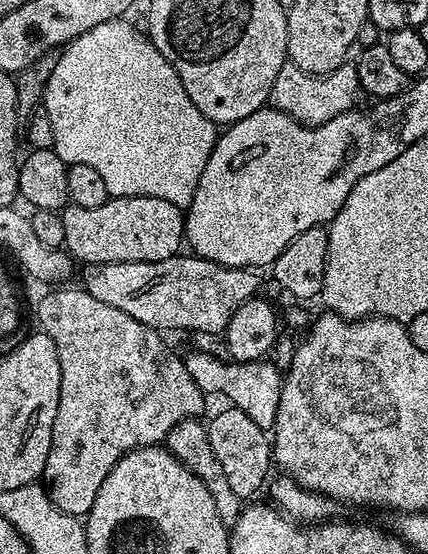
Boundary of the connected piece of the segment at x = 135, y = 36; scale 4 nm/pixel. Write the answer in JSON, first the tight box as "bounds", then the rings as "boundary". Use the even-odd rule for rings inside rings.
{"bounds":[44,18,220,201],"boundary":[[[125,18],[104,21],[104,25],[96,25],[96,29],[88,29],[88,33],[80,33],[80,37],[76,37],[66,44],[64,50],[59,54],[56,69],[52,73],[52,77],[48,77],[44,100],[44,109],[52,121],[52,133],[54,134],[52,150],[68,165],[75,163],[76,165],[89,165],[90,168],[96,169],[96,173],[104,180],[104,185],[113,198],[154,197],[154,191],[166,191],[166,195],[162,195],[160,201],[173,201],[174,195],[178,195],[178,199],[182,199],[182,195],[186,195],[186,199],[192,201],[198,188],[200,173],[204,173],[204,165],[208,161],[214,148],[214,142],[217,141],[220,134],[219,128],[211,119],[204,117],[204,113],[200,113],[200,109],[196,109],[196,105],[192,105],[192,97],[188,97],[182,83],[171,82],[171,87],[165,87],[162,84],[172,79],[174,75],[172,65],[168,60],[163,59],[160,49],[156,49],[156,45],[150,39],[149,34],[142,32],[141,35],[132,24],[126,22]],[[138,179],[166,179],[166,183],[170,183],[170,187],[154,187],[154,191],[138,191]]]}

